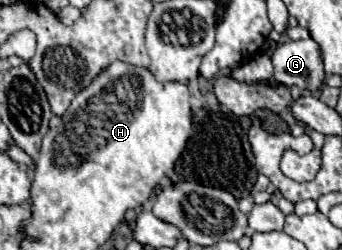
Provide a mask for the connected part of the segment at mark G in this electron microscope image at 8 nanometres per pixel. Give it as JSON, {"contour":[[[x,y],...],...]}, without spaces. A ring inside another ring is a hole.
{"contour":[[[300,39],[278,45],[272,55],[272,65],[276,81],[286,87],[298,85],[316,93],[324,85],[320,47],[314,39]]]}

